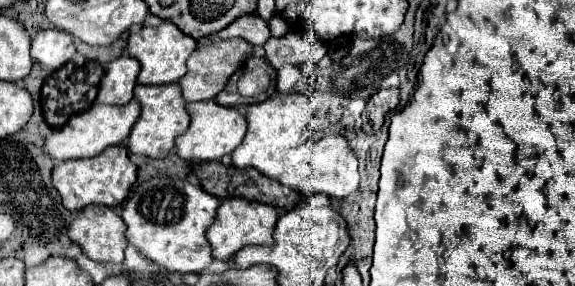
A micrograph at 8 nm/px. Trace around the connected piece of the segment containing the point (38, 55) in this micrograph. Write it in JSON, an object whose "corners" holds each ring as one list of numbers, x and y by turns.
{"corners":[[60,29,40,31,32,41,32,59,54,71,72,61,74,53,76,47,72,37]]}

